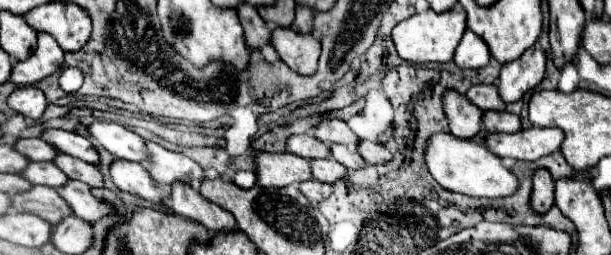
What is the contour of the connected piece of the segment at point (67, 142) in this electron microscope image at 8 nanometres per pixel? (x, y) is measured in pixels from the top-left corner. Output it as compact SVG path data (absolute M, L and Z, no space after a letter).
M46 130L42 134L44 140L50 140L50 144L54 144L60 152L64 154L70 154L74 158L80 158L84 162L90 162L90 164L98 164L100 162L100 154L98 150L94 148L94 144L76 134L76 132L66 132L66 130Z

